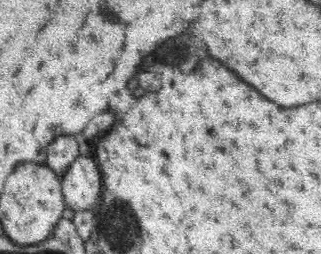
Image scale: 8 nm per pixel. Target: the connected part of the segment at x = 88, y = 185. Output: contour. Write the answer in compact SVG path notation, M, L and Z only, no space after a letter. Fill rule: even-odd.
M91 155L78 156L61 177L61 191L67 207L91 210L102 191L102 177Z

